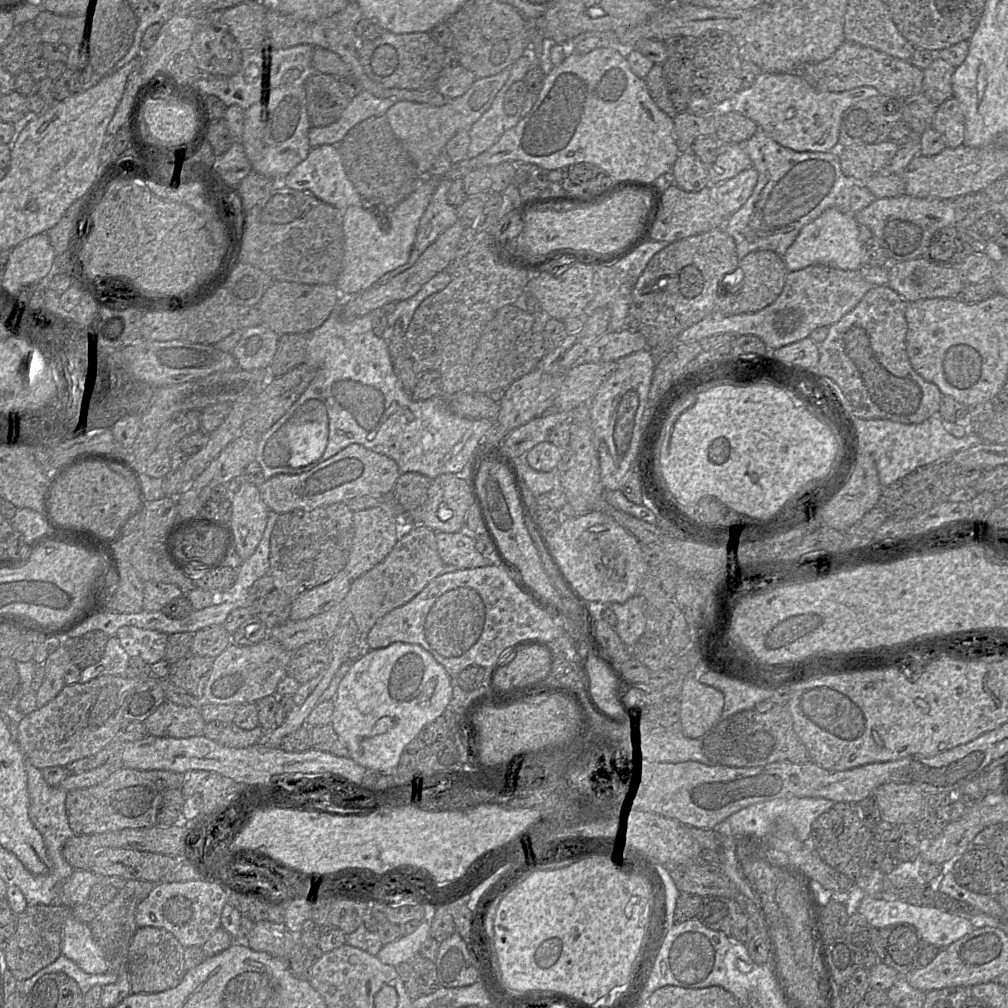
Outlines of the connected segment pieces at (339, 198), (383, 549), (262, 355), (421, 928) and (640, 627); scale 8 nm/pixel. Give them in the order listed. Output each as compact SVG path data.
M321 145L311 149L308 156L282 179L282 184L295 190L310 192L319 200L341 210L359 206L363 202L347 178L342 158L334 145Z
M380 507L353 512L354 537L343 569L351 582L382 562L392 551L402 534L402 517L403 511L399 511L396 515L391 510Z
M263 323L243 330L243 334L230 352L242 370L269 369L277 351L280 336Z
M429 916L421 920L420 925L411 934L383 945L376 956L384 964L397 966L418 954L428 937L430 937Z
M636 594L624 603L610 604L610 609L617 617L617 623L614 627L616 632L622 642L631 649L647 630L644 598Z

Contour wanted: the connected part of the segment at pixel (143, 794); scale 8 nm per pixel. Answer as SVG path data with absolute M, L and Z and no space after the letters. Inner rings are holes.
M120 767L98 785L67 792L65 813L68 825L76 836L150 828L154 825L164 793L175 787L182 788L182 781L181 773Z

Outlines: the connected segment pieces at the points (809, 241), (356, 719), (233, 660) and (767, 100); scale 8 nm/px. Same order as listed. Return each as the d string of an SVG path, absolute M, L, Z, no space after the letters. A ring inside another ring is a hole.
M836 208L825 210L819 217L802 227L795 241L783 255L789 272L810 265L824 265L841 270L858 270L862 266L861 247L858 239L859 224L854 214L842 213Z
M395 642L385 648L370 650L364 656L353 661L349 671L339 684L334 698L334 712L332 715L332 726L349 751L349 757L359 765L373 770L387 770L395 768L400 760L404 748L416 737L428 724L432 723L448 708L452 698L452 679L445 668L435 660L433 655L417 644Z
M269 637L251 646L238 646L231 642L213 660L210 676L203 690L202 703L238 707L275 694L278 683L287 675L291 653Z
M762 71L753 84L736 92L717 110L732 110L753 120L760 129L780 145L797 152L838 150L839 129L843 112L855 103L878 95L869 86L843 92L823 92L812 87L799 74Z

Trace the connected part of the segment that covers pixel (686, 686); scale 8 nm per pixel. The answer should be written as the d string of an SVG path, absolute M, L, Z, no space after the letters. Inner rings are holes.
M698 674L687 675L678 697L681 704L680 727L687 738L702 738L719 722L724 695L698 680Z

